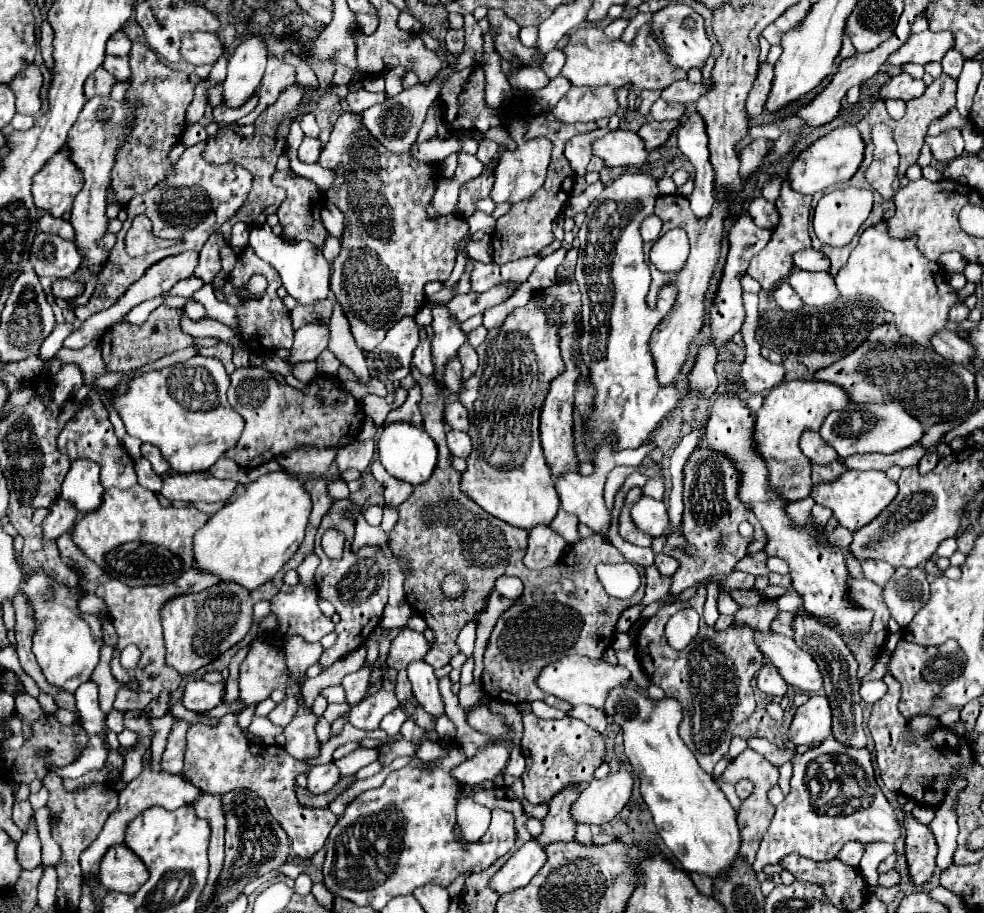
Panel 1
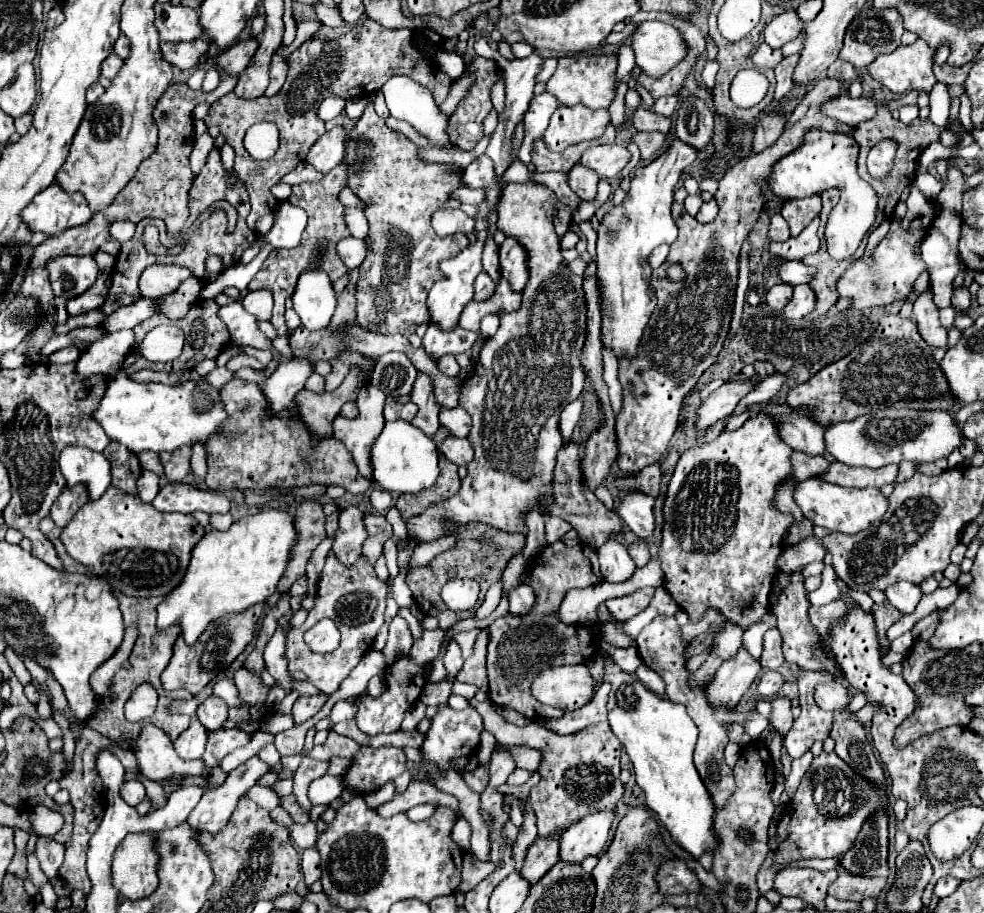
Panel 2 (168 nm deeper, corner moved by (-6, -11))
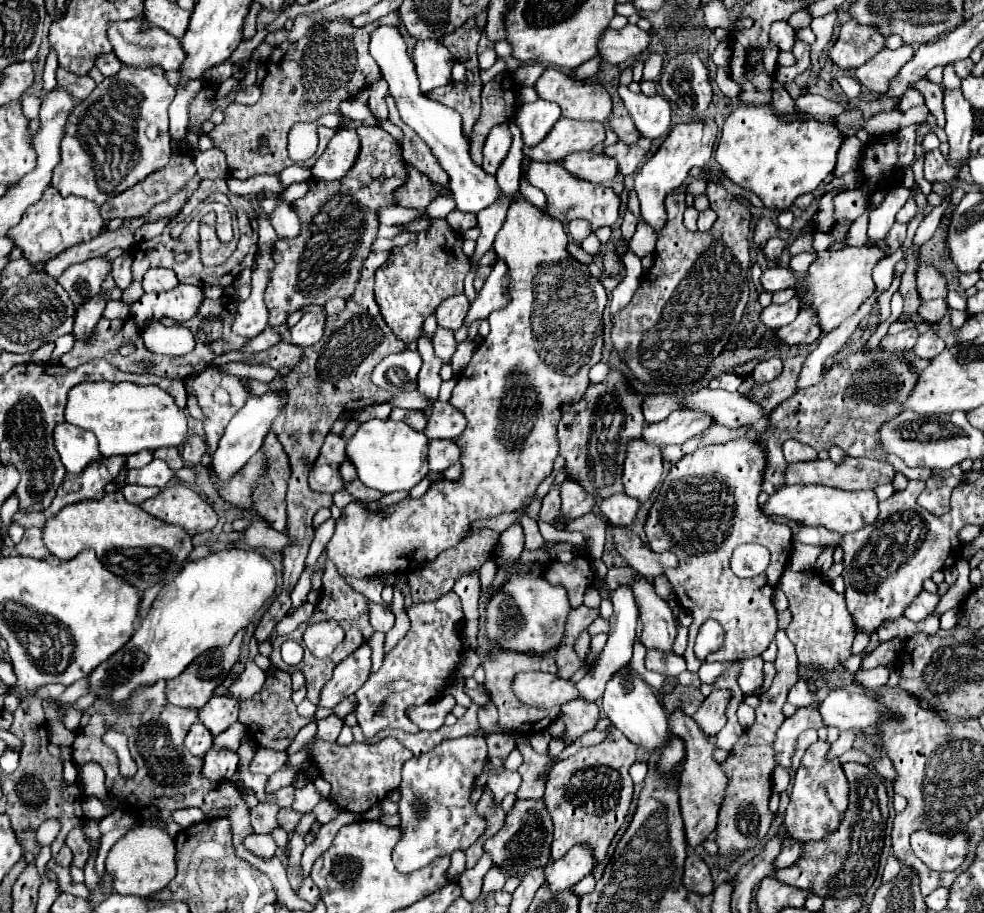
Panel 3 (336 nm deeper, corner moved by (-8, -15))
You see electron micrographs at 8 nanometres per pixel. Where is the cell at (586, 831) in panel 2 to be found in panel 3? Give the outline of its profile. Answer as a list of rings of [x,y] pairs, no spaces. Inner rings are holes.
[[[574,845],[562,859],[552,861],[546,871],[546,883],[552,891],[562,891],[574,887],[584,875],[592,873],[594,855],[590,855],[588,847]]]

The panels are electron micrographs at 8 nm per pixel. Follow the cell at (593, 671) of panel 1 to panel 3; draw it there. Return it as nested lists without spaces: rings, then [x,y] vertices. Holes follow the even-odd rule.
[[[544,671],[518,673],[514,677],[512,689],[522,703],[540,709],[562,707],[564,703],[570,703],[578,697],[578,689],[572,679],[562,679],[556,673]]]

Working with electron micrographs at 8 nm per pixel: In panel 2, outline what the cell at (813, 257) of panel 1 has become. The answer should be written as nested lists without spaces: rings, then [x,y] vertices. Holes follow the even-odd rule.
[[[784,261],[778,265],[778,275],[788,285],[800,285],[812,279],[812,267],[804,265],[802,261]]]

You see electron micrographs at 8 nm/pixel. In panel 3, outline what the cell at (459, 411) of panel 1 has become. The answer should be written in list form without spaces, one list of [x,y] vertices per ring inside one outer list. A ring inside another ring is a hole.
[[[434,403],[434,411],[428,417],[428,425],[424,433],[430,439],[458,439],[466,429],[466,417],[450,403]]]

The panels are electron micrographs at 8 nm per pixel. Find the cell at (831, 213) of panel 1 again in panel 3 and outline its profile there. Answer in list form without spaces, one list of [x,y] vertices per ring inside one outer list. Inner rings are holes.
[[[770,105],[738,107],[722,127],[716,161],[740,187],[756,193],[768,209],[788,209],[798,195],[814,191],[834,173],[844,135],[836,125],[824,121],[782,121]]]

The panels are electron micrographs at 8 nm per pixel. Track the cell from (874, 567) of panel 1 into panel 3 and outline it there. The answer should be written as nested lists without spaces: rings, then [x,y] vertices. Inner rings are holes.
[[[922,591],[922,593],[918,593],[914,597],[914,601],[910,603],[910,607],[906,607],[904,617],[908,617],[910,621],[922,621],[922,619],[926,619],[934,611],[934,607],[936,607],[938,601],[940,601],[938,593],[934,595],[934,593]]]

